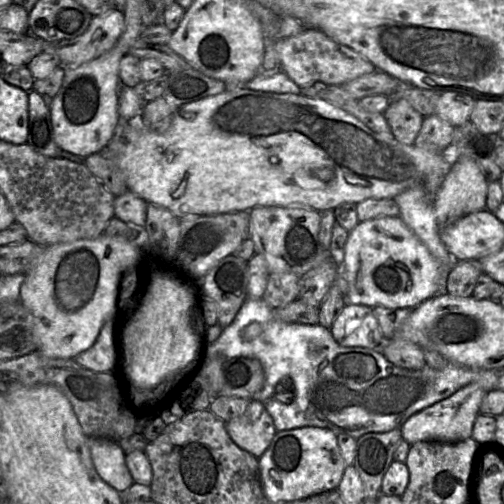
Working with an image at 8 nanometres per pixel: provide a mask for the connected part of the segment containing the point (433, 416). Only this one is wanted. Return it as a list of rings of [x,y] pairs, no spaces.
[[[468,384],[454,394],[410,416],[401,425],[402,439],[410,445],[419,441],[457,442],[472,436],[480,405],[487,394],[478,384]]]

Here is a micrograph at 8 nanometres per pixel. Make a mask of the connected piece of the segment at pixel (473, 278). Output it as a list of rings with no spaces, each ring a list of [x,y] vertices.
[[[455,260],[446,284],[446,294],[471,297],[478,278],[483,274],[479,260]]]

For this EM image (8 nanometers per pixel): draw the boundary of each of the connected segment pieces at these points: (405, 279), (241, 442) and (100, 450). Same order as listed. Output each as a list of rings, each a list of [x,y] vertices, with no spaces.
[[[399,216],[359,222],[349,232],[342,272],[348,282],[346,305],[414,309],[439,292],[438,261]]]
[[[251,400],[243,414],[225,425],[232,441],[256,458],[263,455],[276,434],[272,417],[258,400]]]
[[[88,437],[93,465],[98,475],[121,495],[134,483],[125,462],[125,452],[111,439]]]

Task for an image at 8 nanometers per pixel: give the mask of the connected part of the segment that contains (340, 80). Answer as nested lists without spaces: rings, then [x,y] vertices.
[[[305,27],[304,31],[296,36],[277,39],[275,47],[280,56],[282,71],[300,88],[311,86],[316,82],[343,85],[376,70],[373,63],[363,55],[312,27]]]

